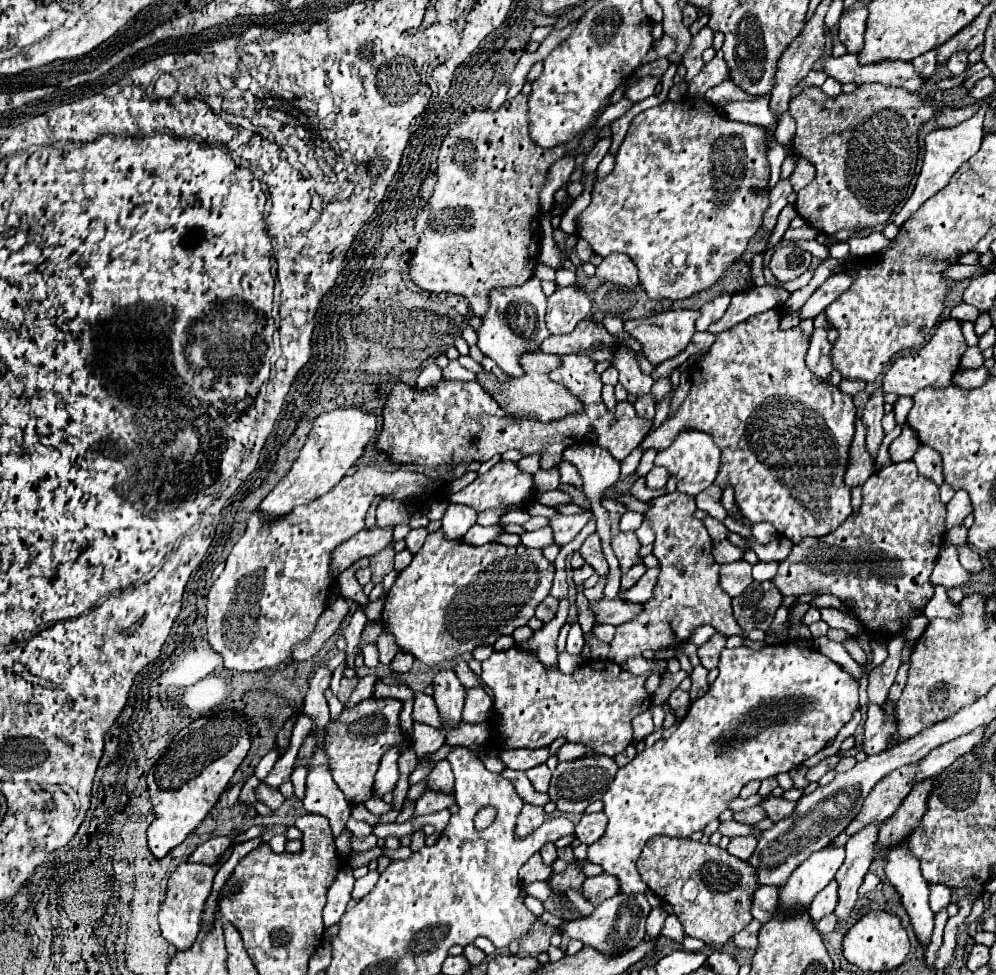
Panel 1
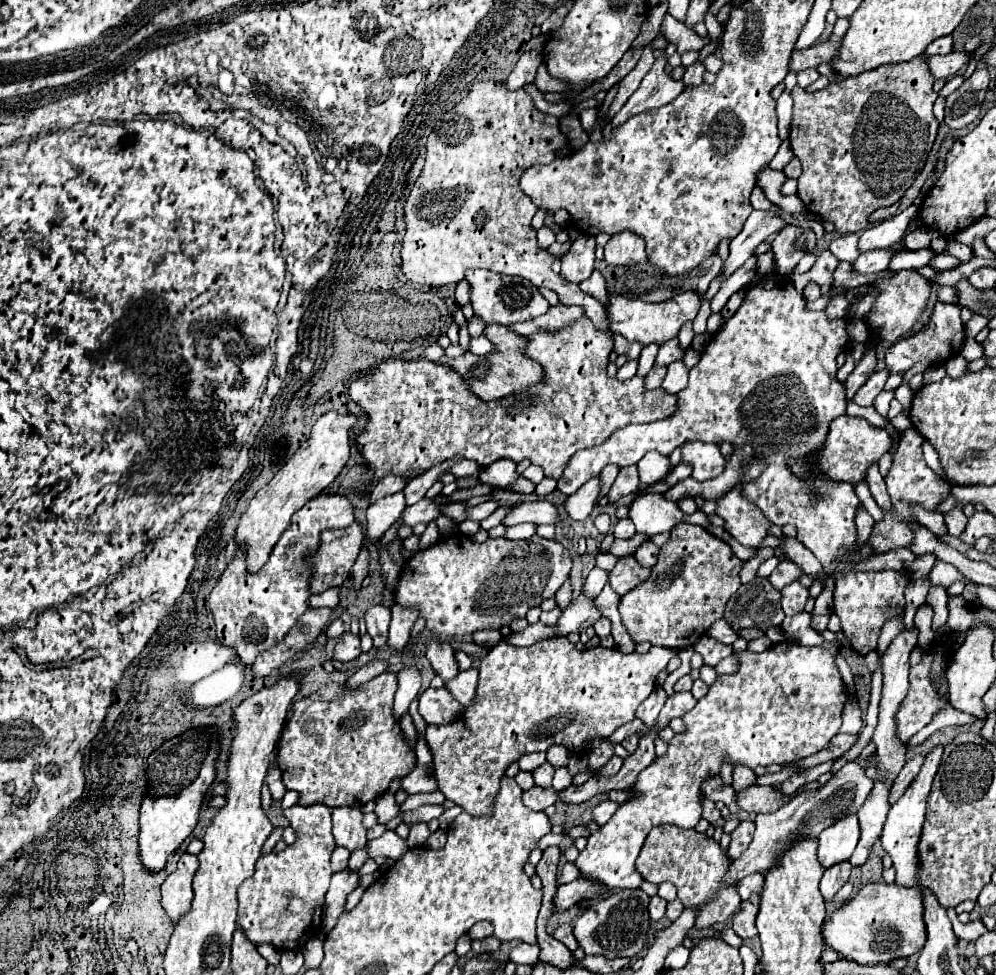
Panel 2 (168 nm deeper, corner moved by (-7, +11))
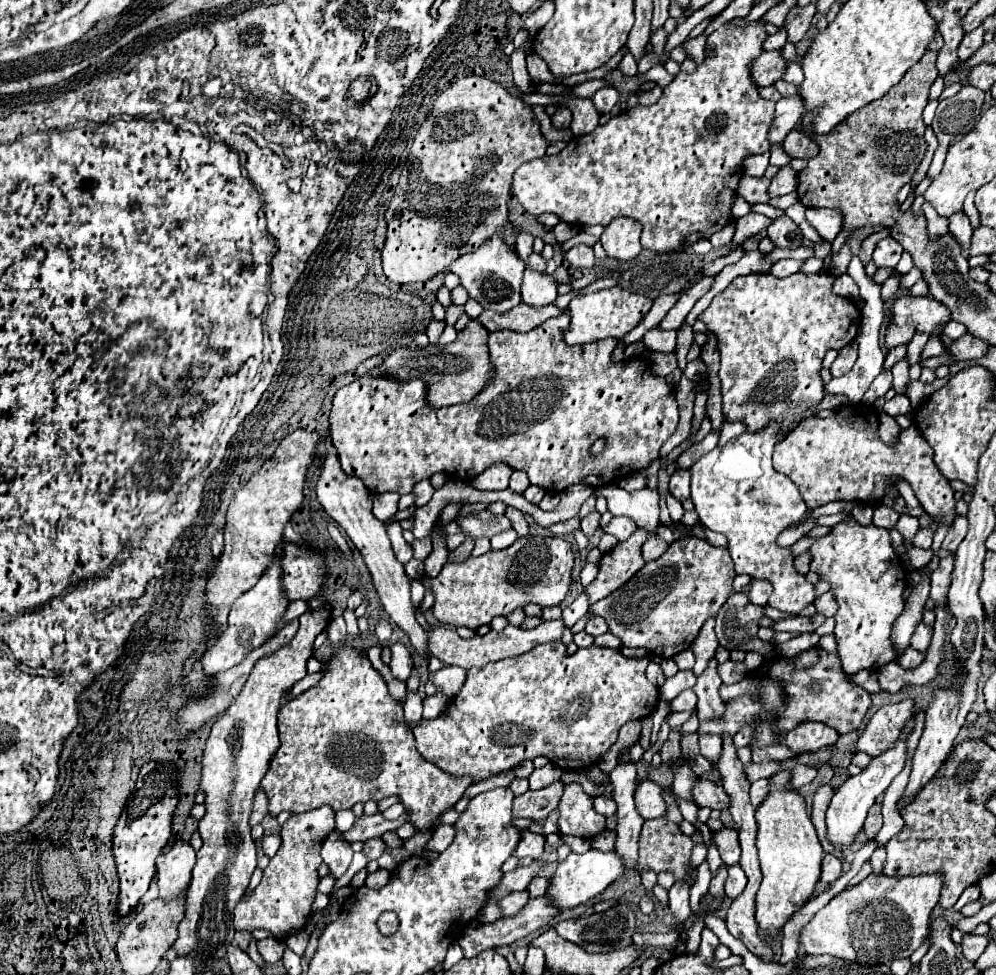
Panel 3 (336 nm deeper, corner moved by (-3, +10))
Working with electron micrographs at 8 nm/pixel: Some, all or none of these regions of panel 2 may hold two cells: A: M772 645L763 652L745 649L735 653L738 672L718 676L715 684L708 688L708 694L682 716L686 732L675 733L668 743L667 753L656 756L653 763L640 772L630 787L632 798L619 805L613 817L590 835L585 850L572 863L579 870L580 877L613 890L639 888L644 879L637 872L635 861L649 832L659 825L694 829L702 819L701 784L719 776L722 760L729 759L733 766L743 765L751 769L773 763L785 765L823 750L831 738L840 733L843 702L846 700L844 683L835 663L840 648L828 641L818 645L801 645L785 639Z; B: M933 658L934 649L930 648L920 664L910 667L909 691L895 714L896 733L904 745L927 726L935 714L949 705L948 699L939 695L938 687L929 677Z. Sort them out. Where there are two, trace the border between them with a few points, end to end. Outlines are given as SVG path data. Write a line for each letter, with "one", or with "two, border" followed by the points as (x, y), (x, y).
A: one
B: one

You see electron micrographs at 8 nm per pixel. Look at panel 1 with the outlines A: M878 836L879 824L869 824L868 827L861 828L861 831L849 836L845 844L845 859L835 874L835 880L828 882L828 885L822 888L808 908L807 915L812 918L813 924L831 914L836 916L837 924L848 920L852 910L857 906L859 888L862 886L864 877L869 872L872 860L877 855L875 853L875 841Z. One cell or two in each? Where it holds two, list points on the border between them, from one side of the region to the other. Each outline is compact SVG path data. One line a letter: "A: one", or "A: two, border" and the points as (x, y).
A: two, border (834, 880), (837, 882), (836, 893), (838, 900), (832, 911), (833, 913)

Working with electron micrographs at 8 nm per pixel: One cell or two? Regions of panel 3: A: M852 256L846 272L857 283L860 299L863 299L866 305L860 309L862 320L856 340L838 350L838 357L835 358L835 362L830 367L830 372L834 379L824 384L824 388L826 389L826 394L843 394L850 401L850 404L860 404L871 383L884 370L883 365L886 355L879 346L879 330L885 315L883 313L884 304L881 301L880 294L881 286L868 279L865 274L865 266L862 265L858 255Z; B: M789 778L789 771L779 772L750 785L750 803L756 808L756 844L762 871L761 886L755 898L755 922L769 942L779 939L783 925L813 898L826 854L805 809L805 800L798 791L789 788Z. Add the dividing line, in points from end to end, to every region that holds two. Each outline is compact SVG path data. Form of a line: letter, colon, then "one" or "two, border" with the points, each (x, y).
A: two, border (856, 340), (857, 358), (853, 366), (841, 376), (834, 378)
B: two, border (770, 778), (769, 792), (758, 808)

